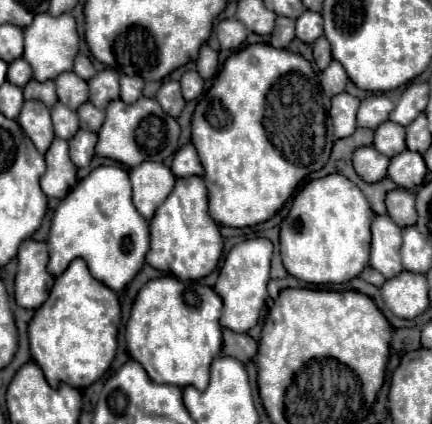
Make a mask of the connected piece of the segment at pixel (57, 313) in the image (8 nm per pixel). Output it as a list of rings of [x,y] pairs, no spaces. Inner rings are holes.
[[[74,259],[68,269],[56,277],[50,299],[36,309],[30,325],[28,339],[32,359],[44,371],[52,389],[66,383],[76,389],[90,387],[112,365],[116,355],[116,335],[120,325],[120,303],[114,291],[98,283],[82,259]]]

